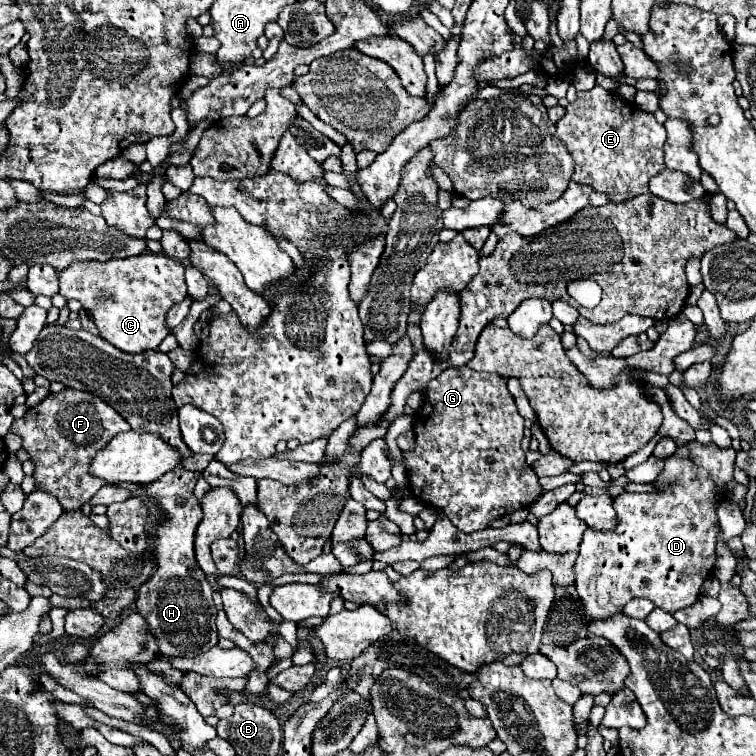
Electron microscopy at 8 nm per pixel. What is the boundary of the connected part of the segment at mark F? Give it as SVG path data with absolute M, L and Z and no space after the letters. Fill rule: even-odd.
M64 388L58 394L50 394L38 406L30 408L24 418L12 424L12 432L22 438L22 448L36 464L36 486L56 496L64 510L78 510L86 504L104 484L102 478L90 474L92 458L104 448L112 436L130 430L130 424L106 402L94 394Z

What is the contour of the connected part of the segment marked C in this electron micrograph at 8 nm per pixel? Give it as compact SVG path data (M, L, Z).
M140 254L136 258L108 262L74 262L60 274L60 294L76 298L96 322L98 334L128 354L156 350L172 332L166 324L168 310L186 298L184 264L164 254Z

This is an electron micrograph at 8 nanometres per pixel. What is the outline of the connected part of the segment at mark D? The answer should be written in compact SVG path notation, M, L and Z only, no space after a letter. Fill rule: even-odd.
M690 442L678 448L674 456L664 460L666 468L656 482L656 486L664 490L662 494L624 492L614 498L614 508L618 514L616 528L608 532L586 530L580 544L580 556L576 560L576 590L586 608L588 622L610 618L634 598L648 598L670 614L692 606L700 598L702 582L714 570L716 562L716 508L724 500L726 484L732 482L734 458L734 448L722 450L716 444L704 446L700 442Z

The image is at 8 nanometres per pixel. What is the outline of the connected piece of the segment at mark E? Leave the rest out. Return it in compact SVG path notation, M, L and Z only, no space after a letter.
M600 86L578 92L576 102L566 106L566 116L556 124L556 138L566 144L576 160L572 180L604 192L614 204L649 193L650 178L666 168L662 150L666 142L664 126L656 122L654 114L616 98L616 94Z

